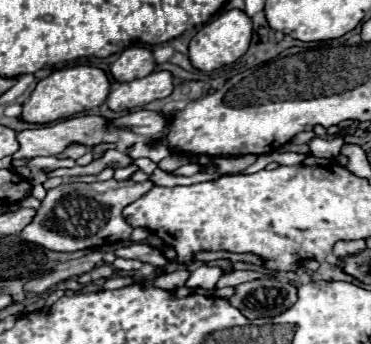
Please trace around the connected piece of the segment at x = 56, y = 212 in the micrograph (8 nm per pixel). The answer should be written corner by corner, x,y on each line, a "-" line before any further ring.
65,182
47,190
33,220
19,232
19,236
35,246
51,252
77,252
113,242
125,242
131,236
131,226
123,218
123,208
153,188
151,182

